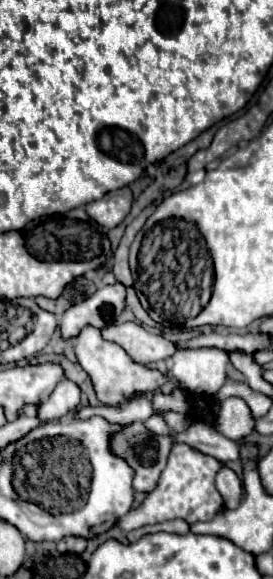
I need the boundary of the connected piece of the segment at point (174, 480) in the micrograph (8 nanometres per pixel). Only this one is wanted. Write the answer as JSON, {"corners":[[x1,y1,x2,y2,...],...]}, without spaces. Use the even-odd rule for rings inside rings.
{"corners":[[175,442,171,448,171,454,167,458,167,466,161,472,157,488,147,494,145,502,139,508,135,508,127,516,123,516,117,522,117,526,123,532,131,532,145,524,157,524,157,522,165,522,165,520,173,520,173,518,183,518,189,524,199,522,199,520,201,522,211,520,223,506,221,494,215,488,217,472,219,472,219,460,205,456,201,452,195,452,187,444]]}

